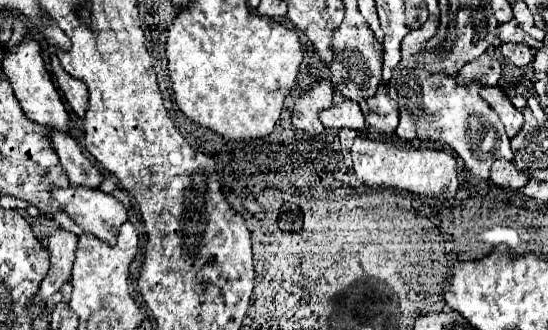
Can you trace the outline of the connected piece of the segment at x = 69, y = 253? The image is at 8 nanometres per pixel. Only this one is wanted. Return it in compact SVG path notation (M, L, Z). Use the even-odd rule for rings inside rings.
M58 226L48 238L48 252L50 252L52 264L46 278L38 286L34 304L46 302L64 282L68 282L70 270L72 270L72 258L76 252L76 234Z

